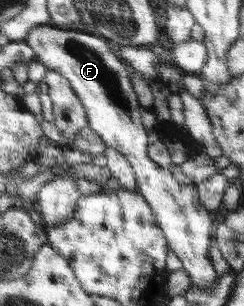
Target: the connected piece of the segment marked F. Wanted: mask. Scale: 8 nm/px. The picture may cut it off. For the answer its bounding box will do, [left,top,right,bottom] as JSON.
[23,25,217,289]

